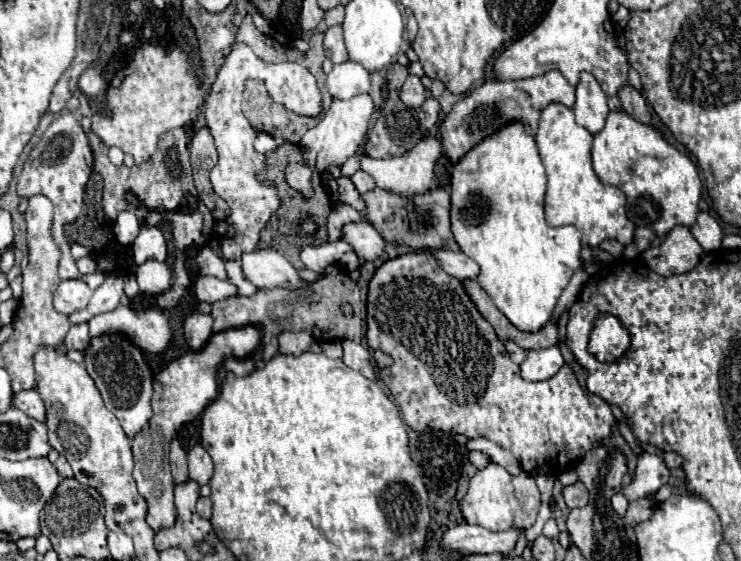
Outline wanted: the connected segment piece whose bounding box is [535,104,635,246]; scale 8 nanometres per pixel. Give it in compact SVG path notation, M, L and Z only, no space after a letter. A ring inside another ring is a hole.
M549 104L541 112L539 130L535 134L541 160L547 170L545 218L549 226L573 224L583 234L583 244L599 246L603 240L617 240L629 246L635 236L635 224L625 212L625 192L617 186L603 184L591 166L593 136L575 122L573 110L563 104Z

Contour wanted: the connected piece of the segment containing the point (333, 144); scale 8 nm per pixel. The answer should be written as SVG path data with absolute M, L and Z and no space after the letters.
M359 94L359 96L353 96L349 100L335 98L331 108L325 112L323 120L315 128L311 128L299 142L301 150L309 158L309 164L315 166L319 172L325 172L329 164L341 166L349 156L353 156L359 150L361 140L367 134L369 118L373 112L375 112L375 104L373 104L369 94Z

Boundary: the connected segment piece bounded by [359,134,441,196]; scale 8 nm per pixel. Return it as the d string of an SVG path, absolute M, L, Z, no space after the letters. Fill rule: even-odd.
M435 134L435 136L427 136L427 138L419 140L417 146L413 146L409 152L405 152L403 156L397 156L397 158L375 160L375 158L369 158L367 154L361 154L359 166L361 166L361 170L365 170L367 174L371 174L375 178L379 188L397 192L401 196L411 196L417 192L427 192L431 188L433 170L435 170L435 162L439 156L441 156L441 134Z

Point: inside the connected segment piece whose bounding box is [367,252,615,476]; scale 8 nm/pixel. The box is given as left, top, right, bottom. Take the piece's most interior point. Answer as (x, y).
(450, 371)

